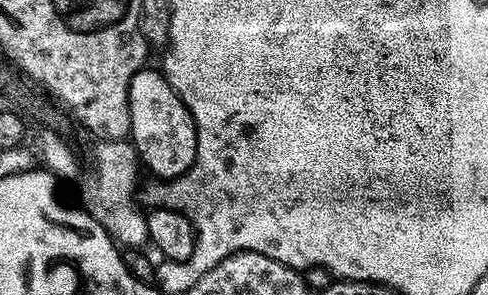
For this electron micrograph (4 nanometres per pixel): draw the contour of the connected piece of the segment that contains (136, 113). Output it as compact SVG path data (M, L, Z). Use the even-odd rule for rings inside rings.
M157 67L141 68L128 86L128 114L130 134L134 149L138 152L141 167L159 180L174 180L183 176L194 165L196 158L196 126L188 106L172 90L170 83Z

